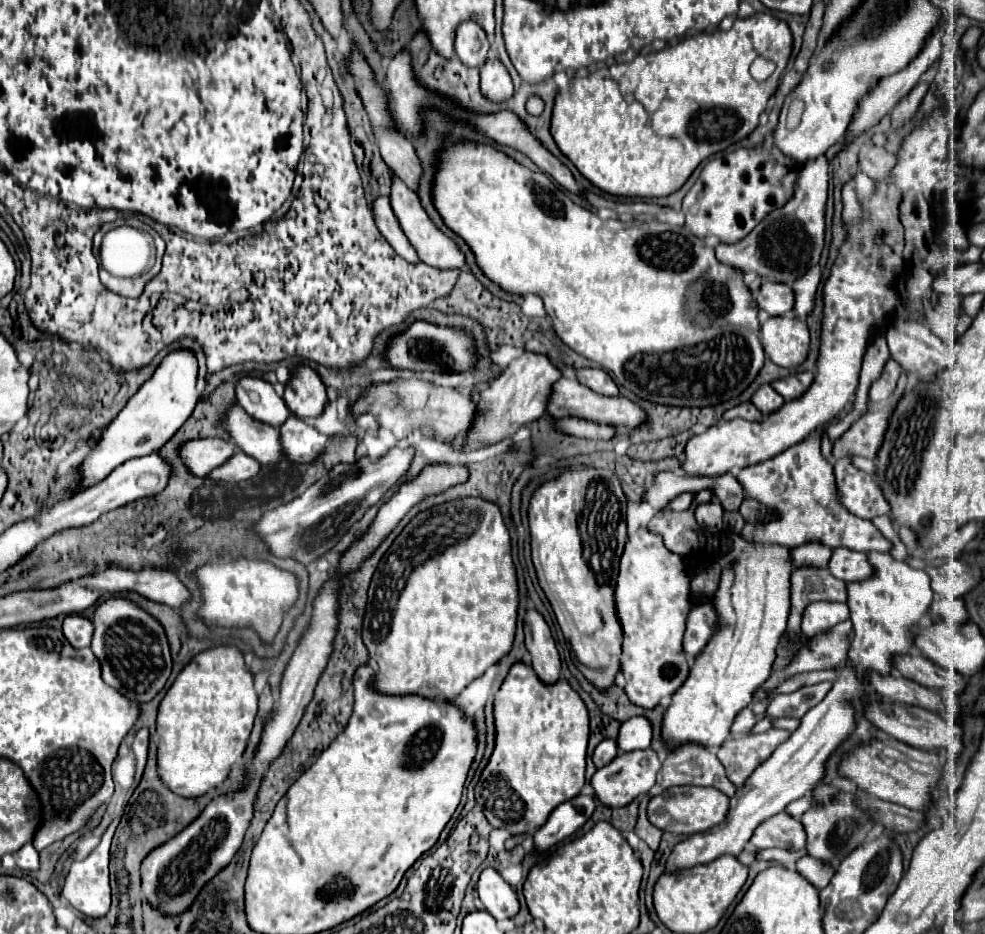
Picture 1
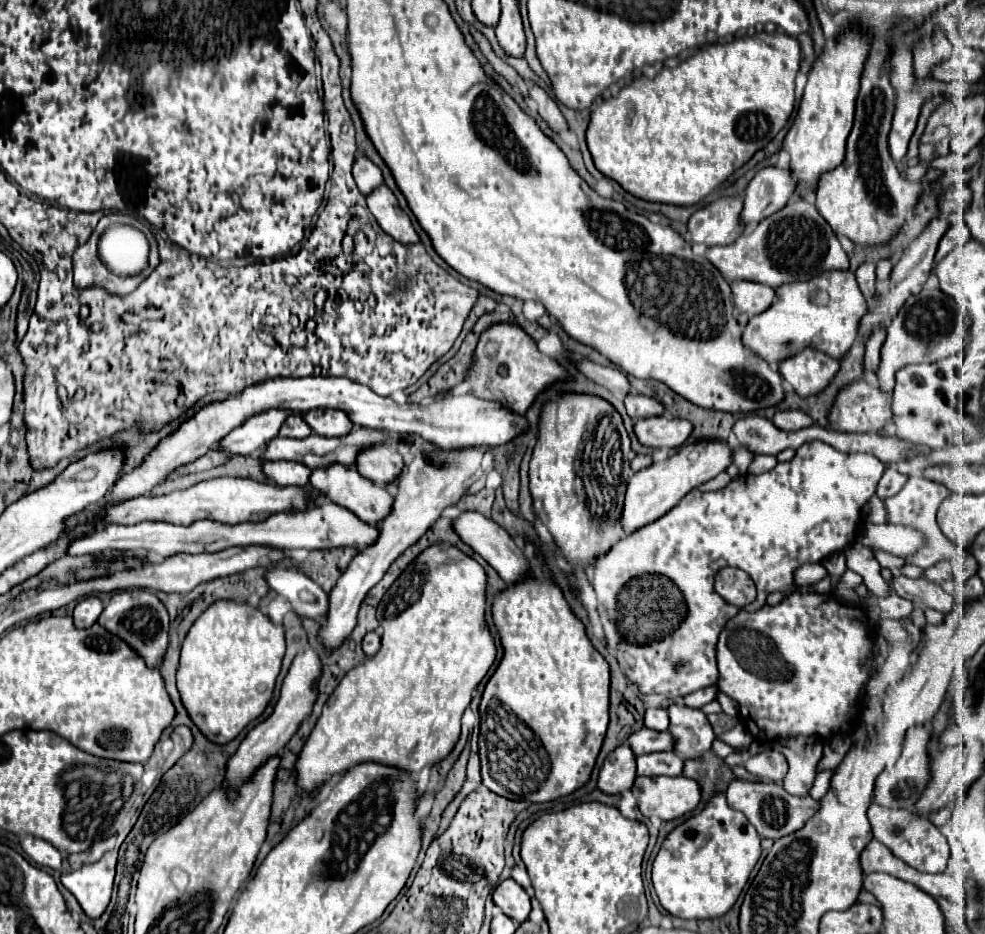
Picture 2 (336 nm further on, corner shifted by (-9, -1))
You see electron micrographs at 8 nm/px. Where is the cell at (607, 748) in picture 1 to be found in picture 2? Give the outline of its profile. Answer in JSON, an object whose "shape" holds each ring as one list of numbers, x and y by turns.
{"shape":[[644,727,644,729,636,731,634,735,630,735,628,745,636,755,654,753,654,751,668,751,668,749,672,749,672,737,668,731,658,733,658,731,650,731]]}

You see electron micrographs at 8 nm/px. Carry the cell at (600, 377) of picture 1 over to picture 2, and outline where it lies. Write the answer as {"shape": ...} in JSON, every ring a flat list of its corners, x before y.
{"shape":[[628,393,624,397,624,405,626,405,626,411,632,419,656,417,656,415,664,413,664,407,656,399,646,397,646,395,638,395,638,393]]}

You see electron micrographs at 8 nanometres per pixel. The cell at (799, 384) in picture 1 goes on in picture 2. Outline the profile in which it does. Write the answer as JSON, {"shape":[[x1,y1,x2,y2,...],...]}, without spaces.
{"shape":[[862,379,852,381,836,395,828,423,834,431,846,433,866,433,888,427,892,423,890,393,882,393,876,385]]}

